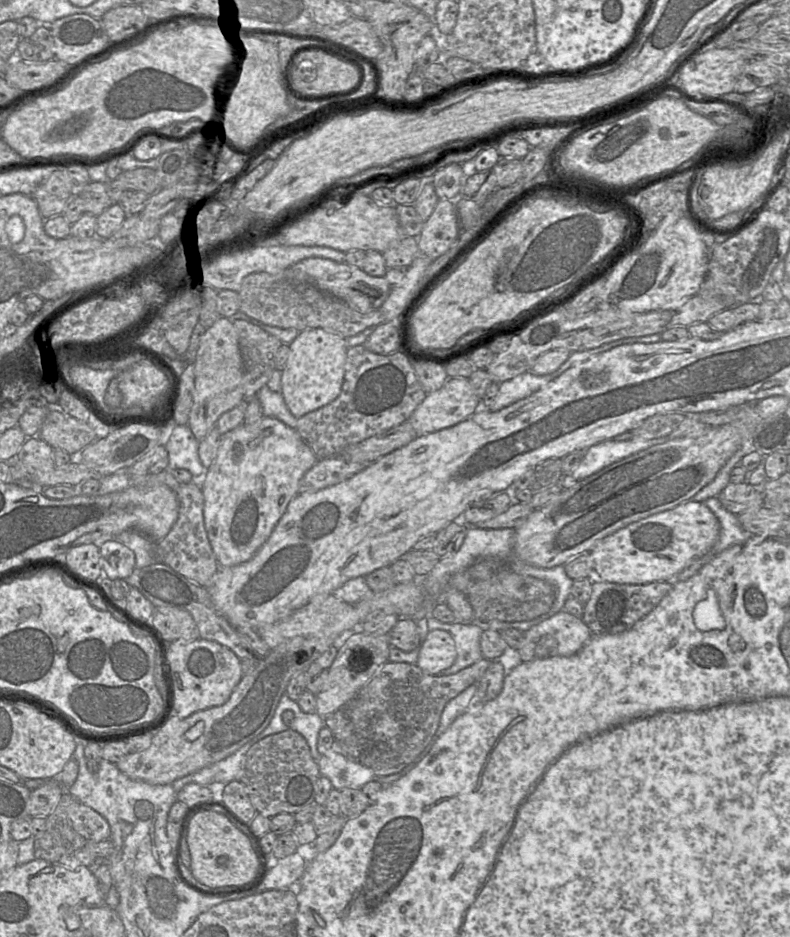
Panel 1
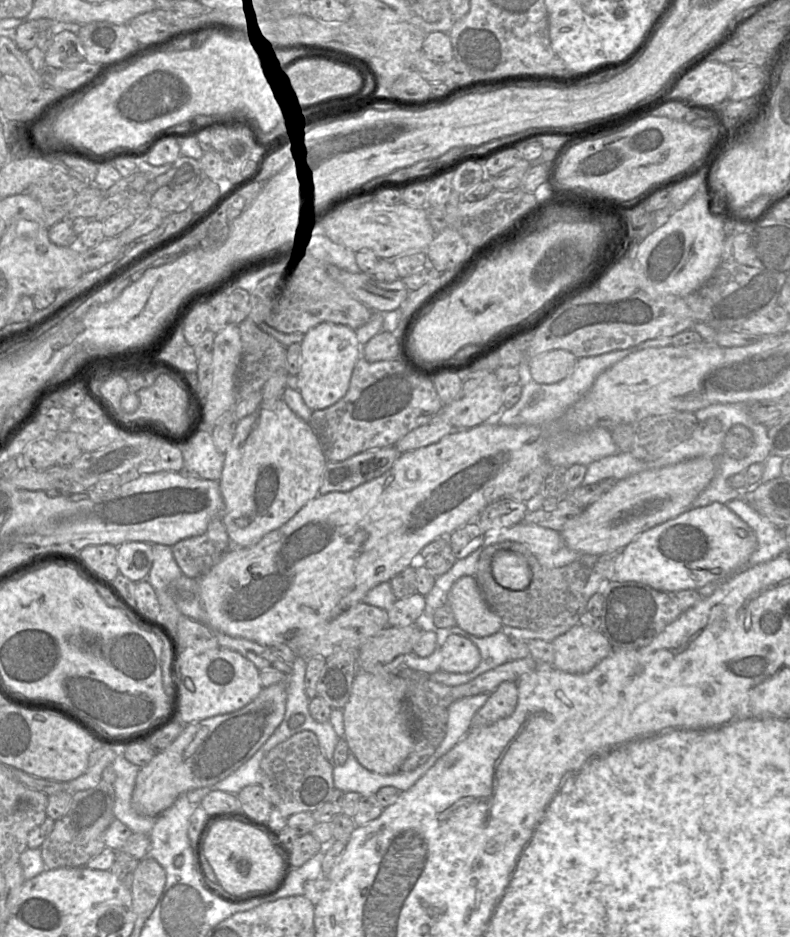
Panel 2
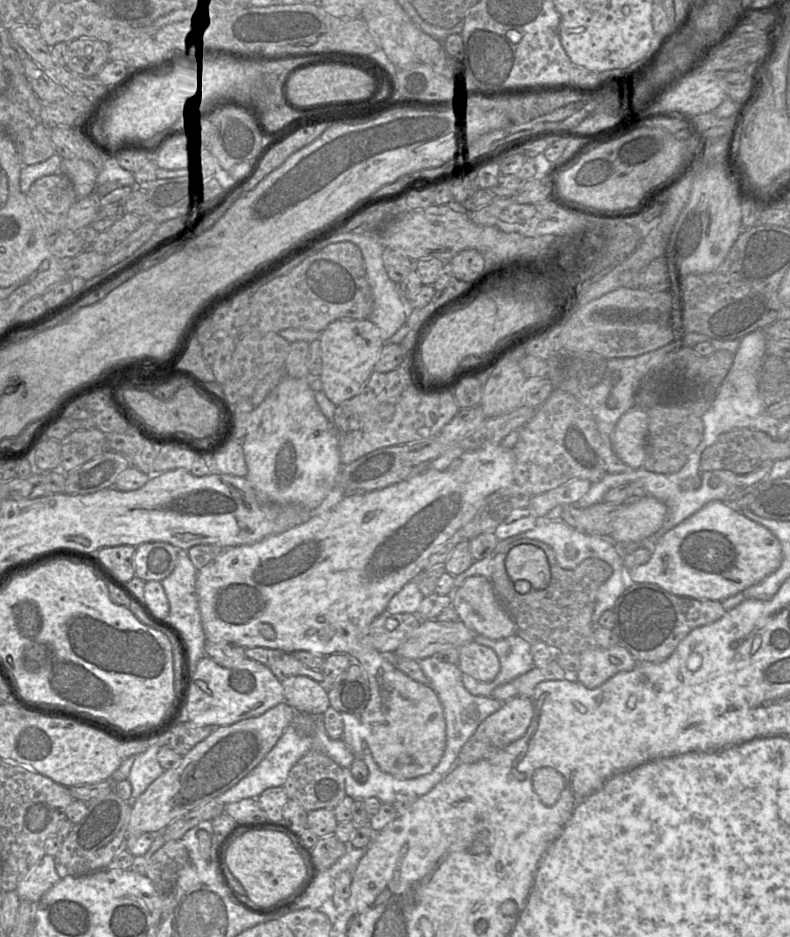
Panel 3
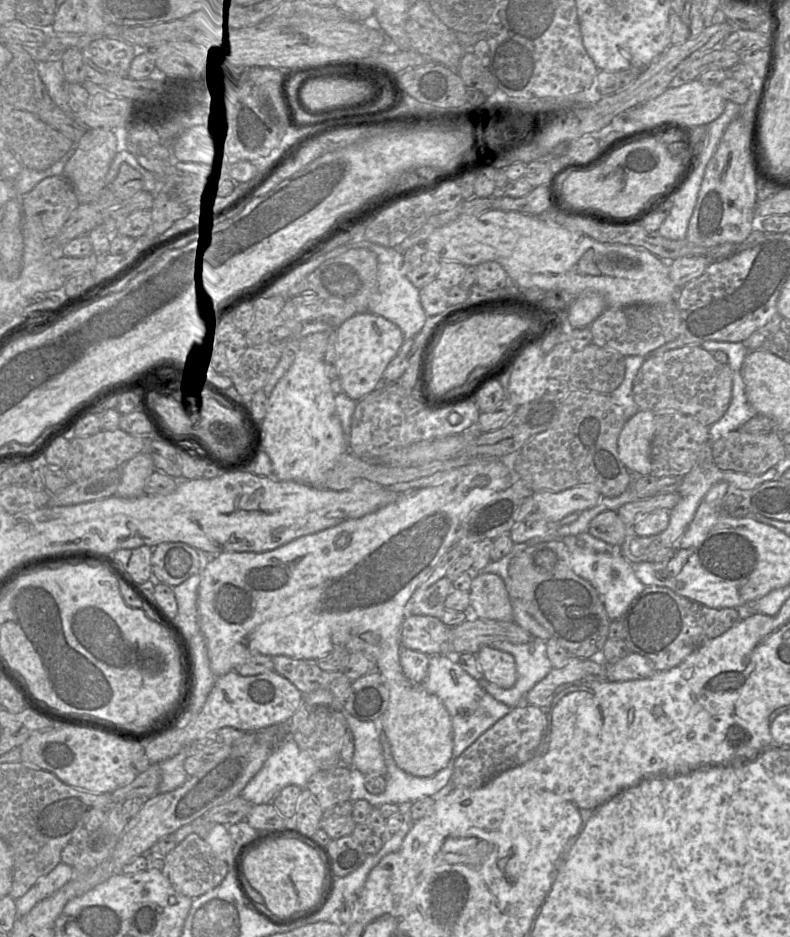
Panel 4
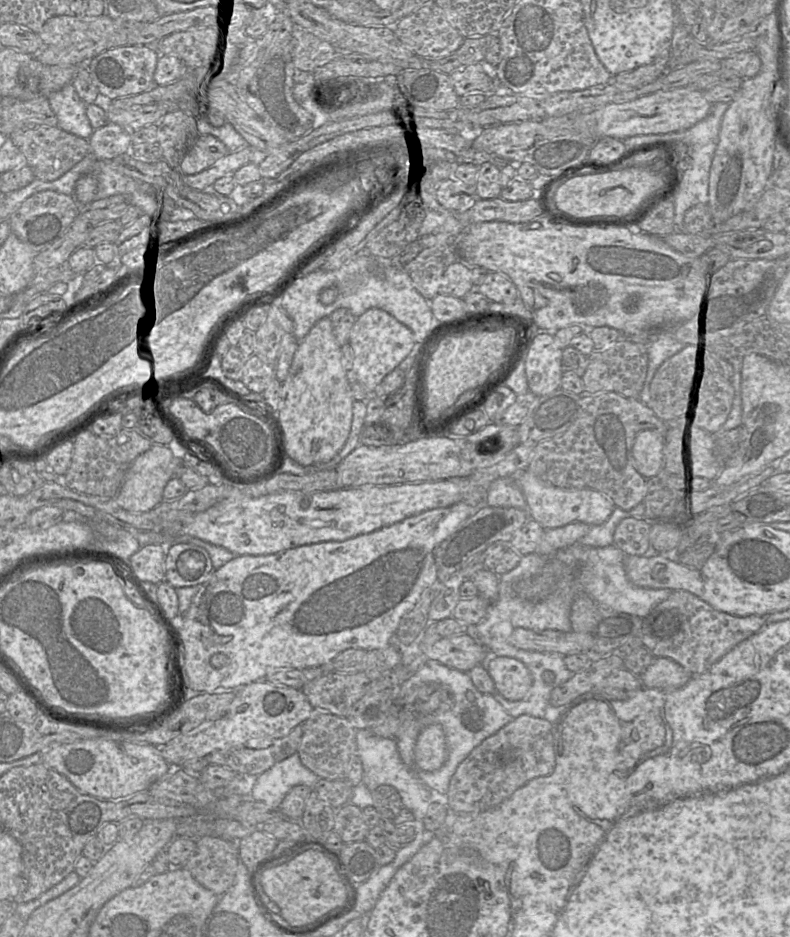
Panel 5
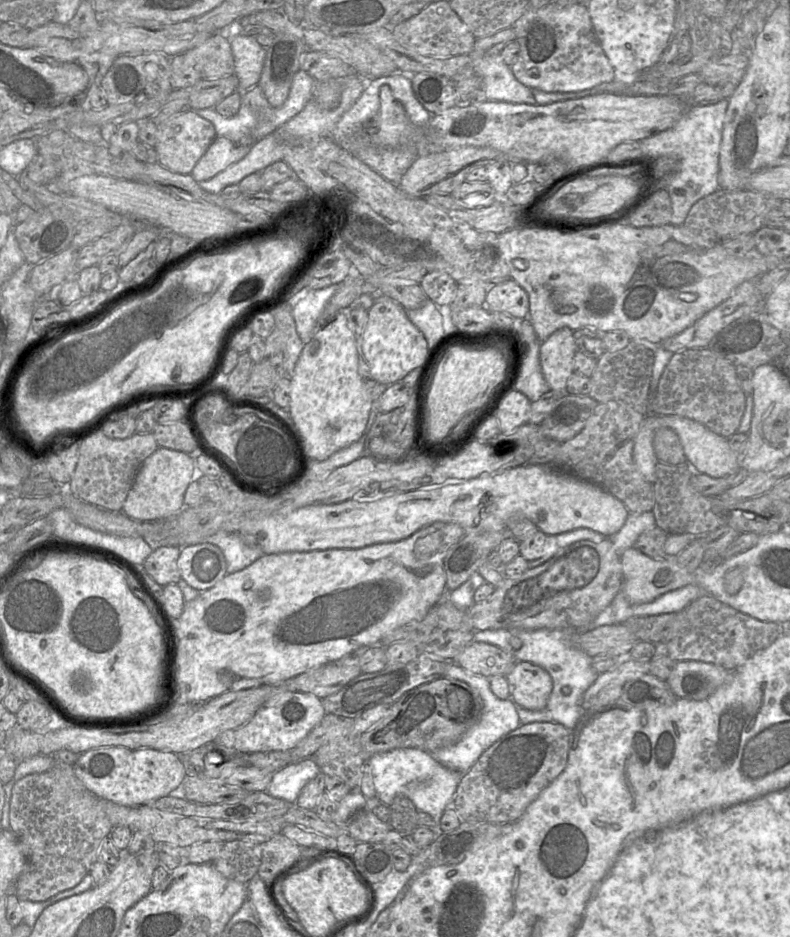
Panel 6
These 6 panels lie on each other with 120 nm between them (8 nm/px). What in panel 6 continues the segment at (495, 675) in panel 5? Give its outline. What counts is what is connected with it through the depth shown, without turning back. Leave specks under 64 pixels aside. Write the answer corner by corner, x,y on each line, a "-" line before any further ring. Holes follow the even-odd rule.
517,662
505,676
510,699
528,710
542,710
550,697
553,680
549,673
529,662

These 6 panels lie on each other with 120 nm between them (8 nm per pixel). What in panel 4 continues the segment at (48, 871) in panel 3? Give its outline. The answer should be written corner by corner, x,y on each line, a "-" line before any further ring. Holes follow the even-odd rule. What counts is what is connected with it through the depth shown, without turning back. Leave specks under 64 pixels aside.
60,862
52,871
39,878
22,897
15,900
18,916
26,916
39,902
71,881
74,875
71,866

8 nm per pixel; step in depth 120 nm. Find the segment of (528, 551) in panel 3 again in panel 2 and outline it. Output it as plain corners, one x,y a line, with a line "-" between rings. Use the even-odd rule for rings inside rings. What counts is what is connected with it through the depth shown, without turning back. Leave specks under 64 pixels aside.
498,551
492,561
496,581
509,590
524,590
531,582
531,572
524,558
508,551

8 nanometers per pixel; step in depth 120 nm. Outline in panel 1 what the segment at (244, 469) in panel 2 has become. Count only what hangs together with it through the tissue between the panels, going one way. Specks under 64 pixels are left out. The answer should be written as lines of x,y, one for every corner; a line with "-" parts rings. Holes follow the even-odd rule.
264,415
252,425
241,423
222,435
217,456
206,469
201,484
205,528
220,567
238,565
252,558
270,536
290,501
299,493
300,481
304,474
318,460
296,429

